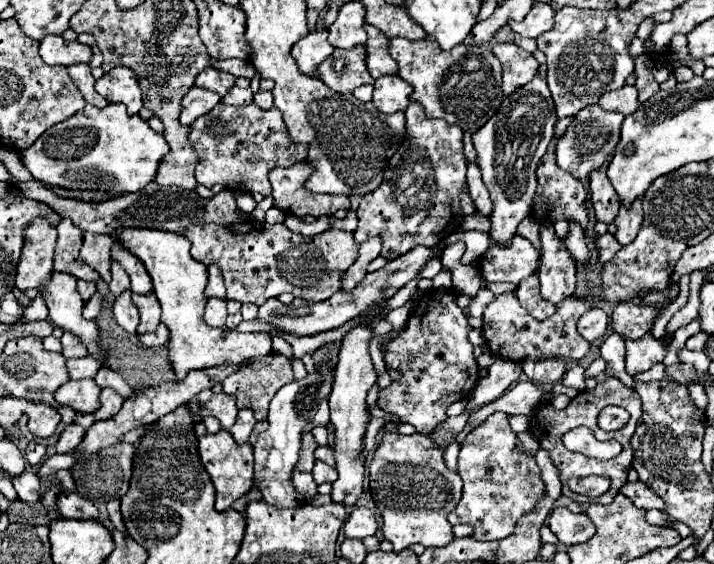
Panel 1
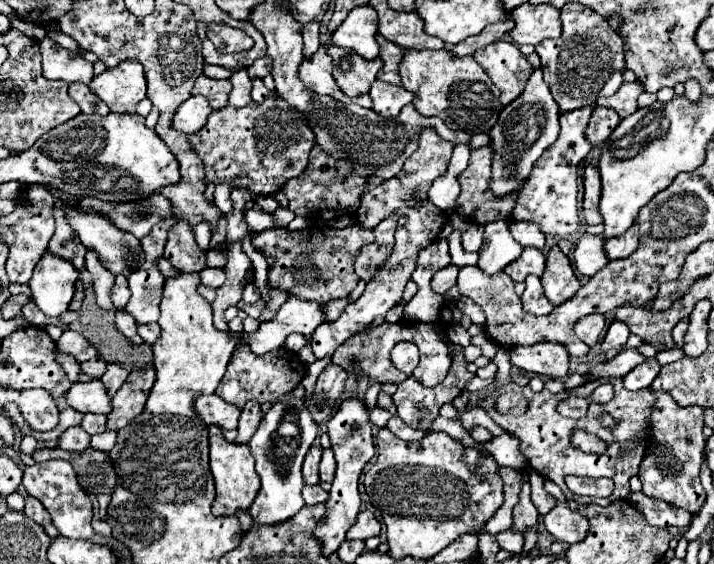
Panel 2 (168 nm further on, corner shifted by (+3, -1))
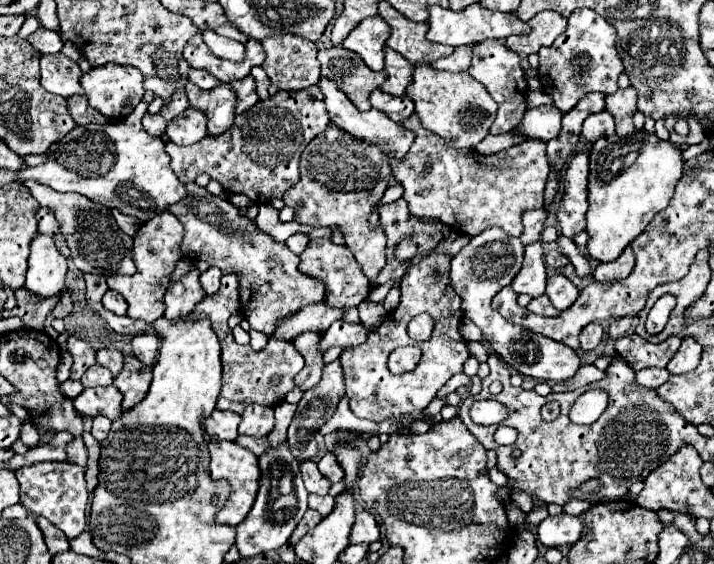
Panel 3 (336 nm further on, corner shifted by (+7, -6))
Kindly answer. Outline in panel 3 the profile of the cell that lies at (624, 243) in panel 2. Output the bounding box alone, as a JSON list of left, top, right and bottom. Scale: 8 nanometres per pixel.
[593,245,635,281]

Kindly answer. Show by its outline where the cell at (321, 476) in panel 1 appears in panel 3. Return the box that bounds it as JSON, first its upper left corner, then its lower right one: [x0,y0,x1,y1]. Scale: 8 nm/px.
[319,453,343,483]

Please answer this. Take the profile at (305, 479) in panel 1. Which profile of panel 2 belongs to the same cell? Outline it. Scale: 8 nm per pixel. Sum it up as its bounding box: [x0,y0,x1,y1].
[303,484,329,504]

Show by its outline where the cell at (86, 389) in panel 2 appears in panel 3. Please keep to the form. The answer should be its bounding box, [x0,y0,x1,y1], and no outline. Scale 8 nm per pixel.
[73,385,123,421]

